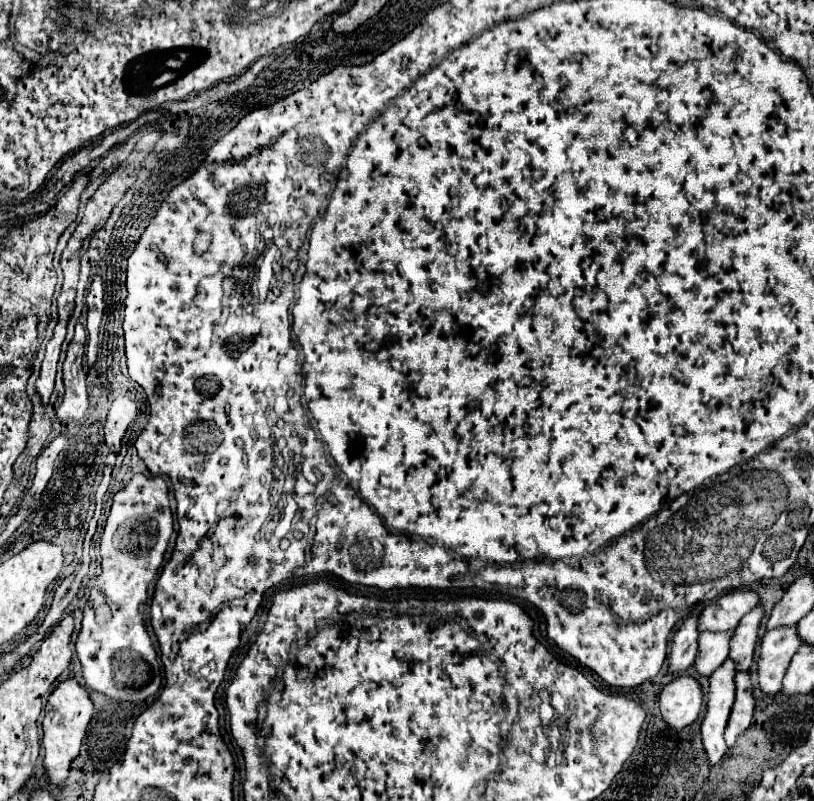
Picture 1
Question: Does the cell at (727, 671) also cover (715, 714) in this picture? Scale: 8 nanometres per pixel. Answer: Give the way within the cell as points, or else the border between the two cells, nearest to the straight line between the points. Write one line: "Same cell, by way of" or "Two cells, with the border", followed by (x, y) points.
Same cell, by way of (722, 693)

